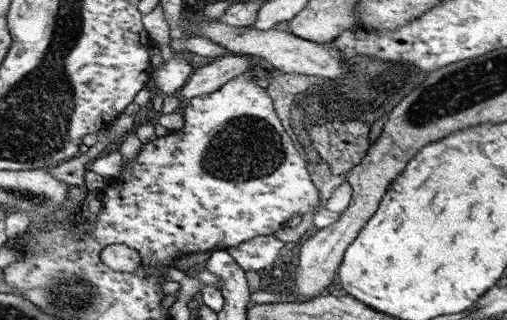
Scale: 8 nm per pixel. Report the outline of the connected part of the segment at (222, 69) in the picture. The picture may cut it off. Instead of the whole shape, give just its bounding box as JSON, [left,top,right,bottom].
[180,55,254,102]

